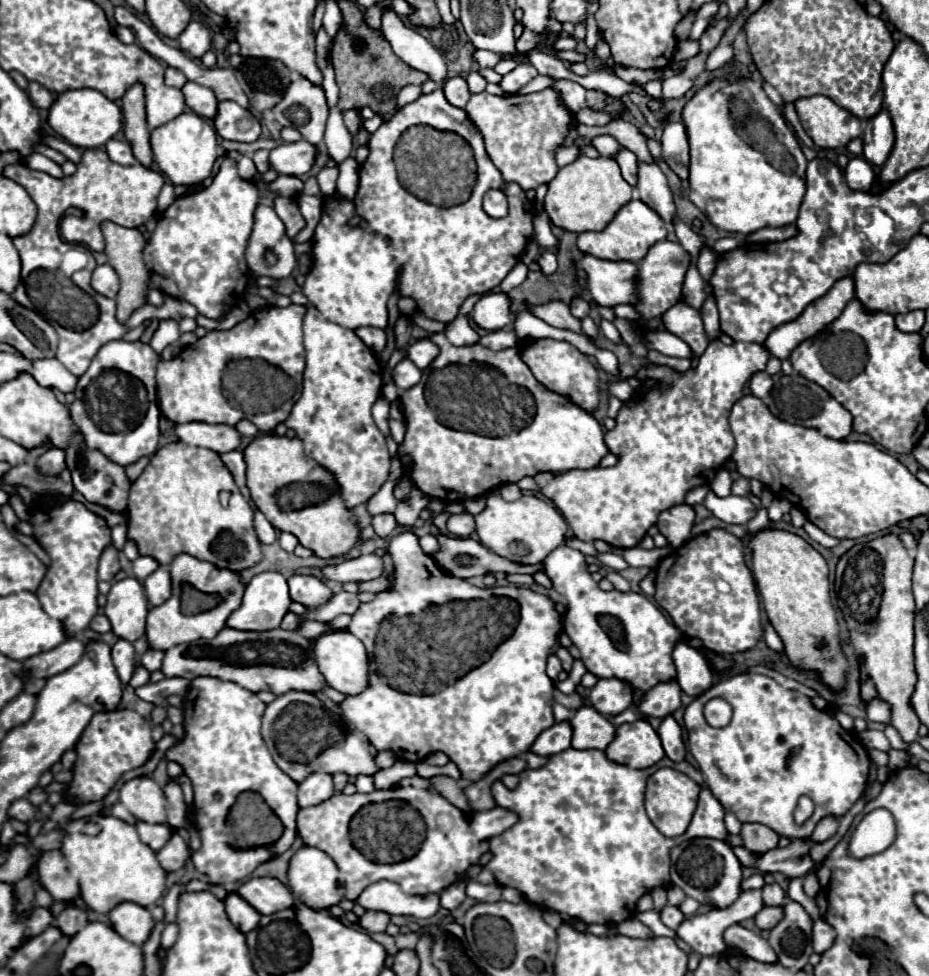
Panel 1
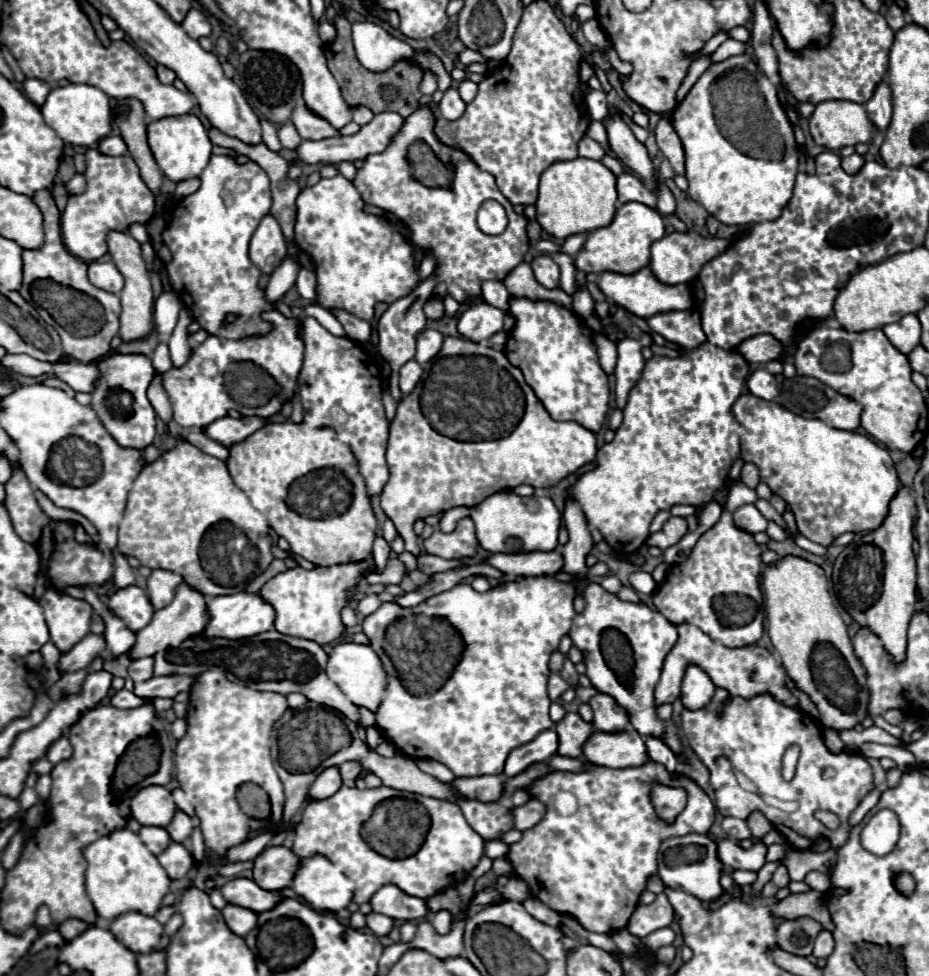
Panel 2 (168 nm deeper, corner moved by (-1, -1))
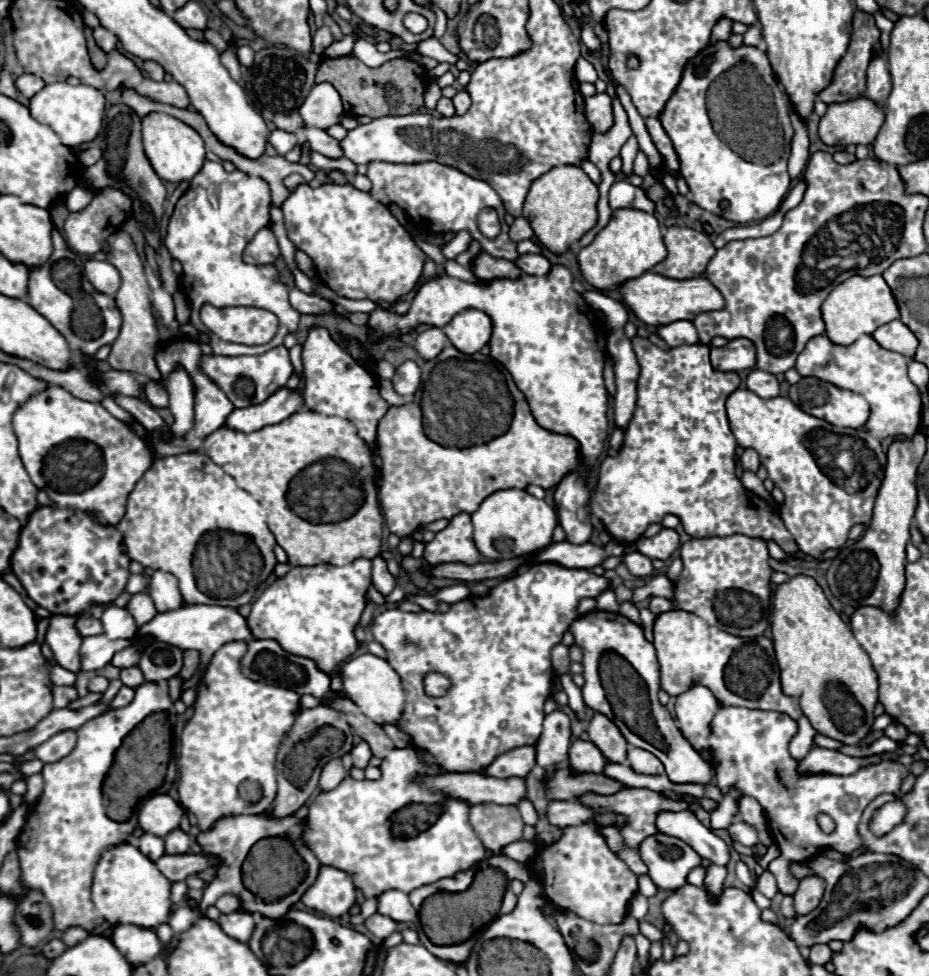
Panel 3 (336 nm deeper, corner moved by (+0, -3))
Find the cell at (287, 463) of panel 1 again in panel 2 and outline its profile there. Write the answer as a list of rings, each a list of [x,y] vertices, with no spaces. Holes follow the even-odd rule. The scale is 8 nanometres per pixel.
[[[304,421],[268,423],[244,441],[228,447],[226,467],[236,487],[240,487],[244,493],[248,491],[252,505],[268,519],[278,537],[284,537],[290,543],[290,551],[306,561],[314,565],[338,565],[366,559],[372,553],[378,521],[366,493],[364,477],[358,471],[356,457],[332,427],[310,427]]]

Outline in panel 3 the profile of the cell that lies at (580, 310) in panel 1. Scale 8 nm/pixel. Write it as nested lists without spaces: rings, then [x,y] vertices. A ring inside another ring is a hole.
[[[617,209],[613,211],[605,229],[601,229],[593,243],[577,253],[577,261],[583,277],[595,289],[617,289],[627,279],[635,279],[645,271],[651,271],[659,261],[663,261],[667,249],[663,245],[661,227],[655,215],[637,209]]]

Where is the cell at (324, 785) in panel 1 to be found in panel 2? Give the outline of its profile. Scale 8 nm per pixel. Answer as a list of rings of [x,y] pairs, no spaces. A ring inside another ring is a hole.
[[[328,767],[328,769],[324,769],[316,777],[314,785],[308,791],[308,797],[310,799],[326,799],[326,797],[332,797],[340,789],[340,785],[342,785],[342,777],[340,777],[338,767]]]

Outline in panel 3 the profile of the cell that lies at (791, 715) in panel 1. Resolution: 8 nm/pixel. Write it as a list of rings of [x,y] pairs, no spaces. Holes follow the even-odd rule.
[[[719,707],[719,711],[715,713],[711,725],[709,725],[709,737],[707,743],[709,747],[705,751],[711,753],[711,759],[717,759],[717,765],[713,767],[715,771],[715,783],[721,789],[721,793],[729,793],[729,789],[737,789],[739,797],[741,795],[749,795],[753,799],[757,799],[761,803],[761,807],[765,809],[767,815],[767,823],[769,823],[769,831],[777,843],[777,847],[781,849],[781,857],[771,861],[769,871],[775,875],[779,891],[781,893],[789,893],[793,895],[799,881],[789,873],[789,863],[797,861],[797,863],[807,863],[811,857],[815,857],[813,853],[819,847],[831,847],[835,851],[843,851],[843,853],[853,853],[861,847],[861,837],[857,835],[857,827],[860,822],[863,810],[867,807],[867,803],[871,799],[875,799],[881,793],[895,793],[901,796],[899,791],[903,777],[909,771],[857,771],[853,775],[831,775],[831,773],[801,773],[799,761],[793,759],[789,755],[789,741],[797,735],[797,723],[793,719],[789,719],[789,715],[781,715],[777,711],[749,711],[745,707]],[[859,789],[875,789],[875,791],[867,791],[867,795],[859,795]],[[819,813],[827,813],[837,829],[831,835],[825,835],[819,825],[817,825],[817,815]]]

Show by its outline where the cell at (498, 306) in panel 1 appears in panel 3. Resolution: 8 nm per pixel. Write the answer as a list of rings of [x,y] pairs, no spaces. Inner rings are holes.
[[[467,309],[455,315],[445,327],[445,335],[461,353],[477,353],[493,333],[493,323],[489,315],[477,309]]]

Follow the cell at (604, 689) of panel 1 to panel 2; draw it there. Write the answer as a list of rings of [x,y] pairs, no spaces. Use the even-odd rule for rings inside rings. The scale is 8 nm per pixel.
[[[596,693],[590,699],[590,707],[594,711],[592,725],[594,725],[596,731],[602,731],[602,733],[620,733],[620,731],[628,731],[630,729],[626,711],[620,705],[616,705],[616,701],[610,695]]]

